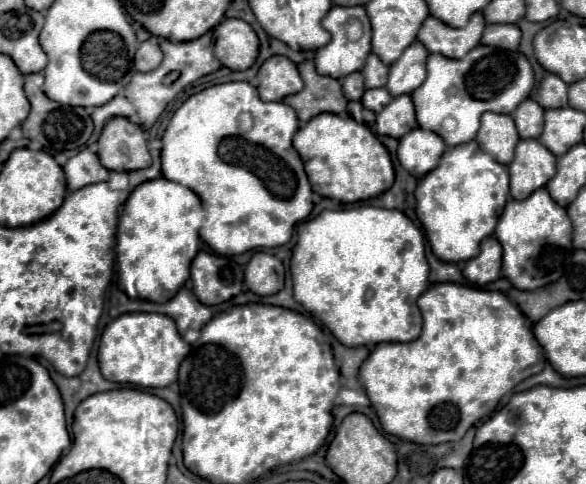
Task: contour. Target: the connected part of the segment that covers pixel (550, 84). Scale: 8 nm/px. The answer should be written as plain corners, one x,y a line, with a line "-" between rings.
553,73
545,75
543,81
539,83
535,101
543,109
555,109
555,107
567,105
567,83
561,77
553,75

